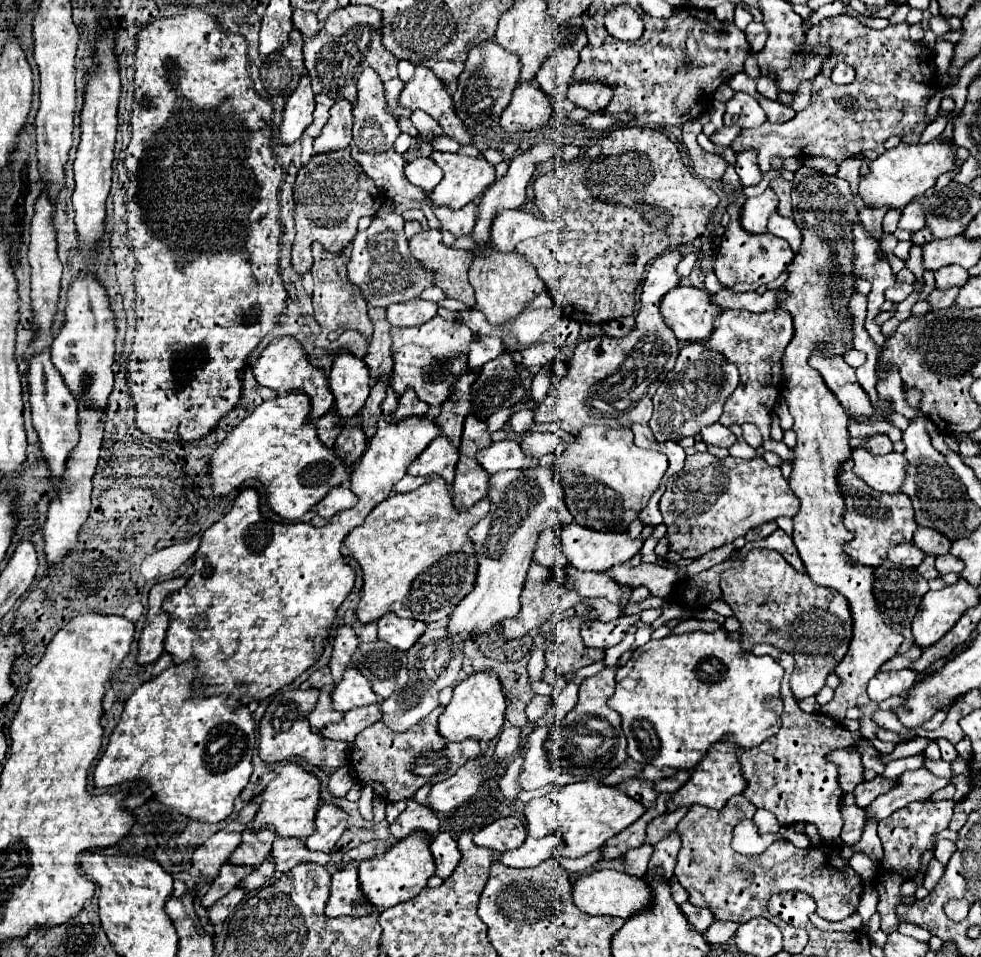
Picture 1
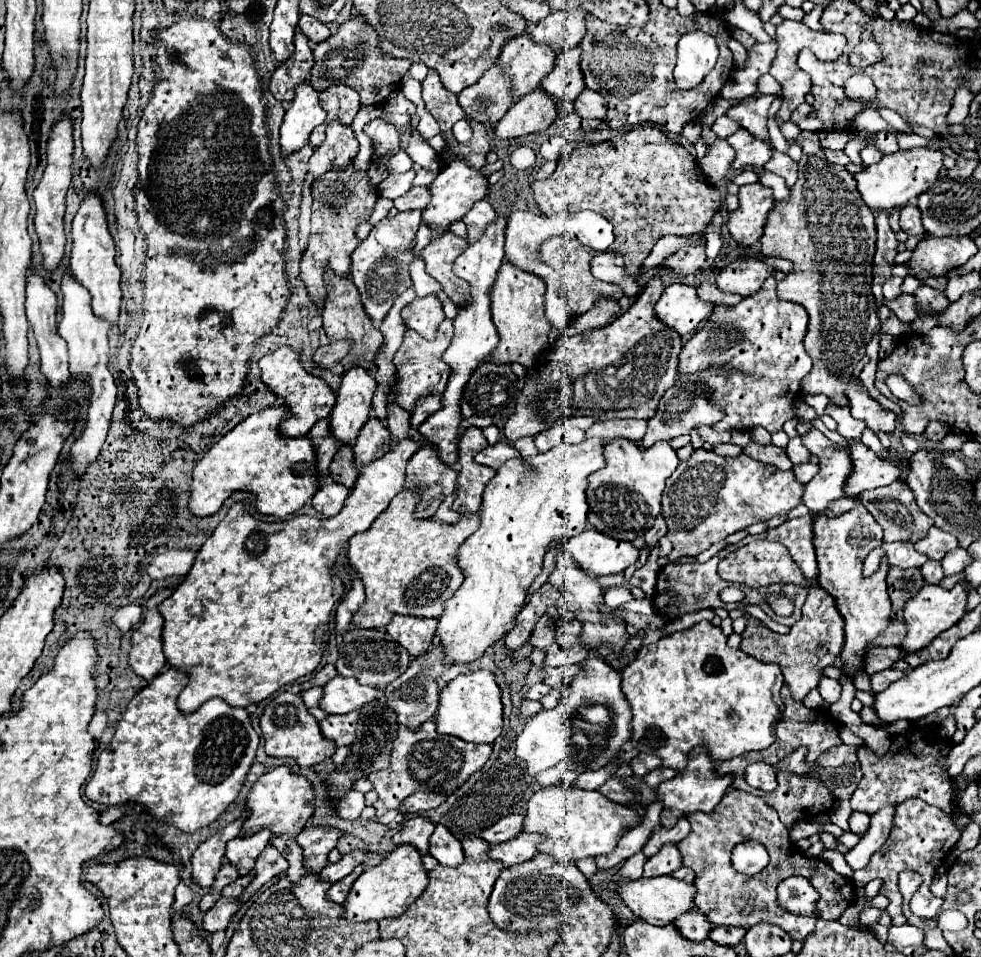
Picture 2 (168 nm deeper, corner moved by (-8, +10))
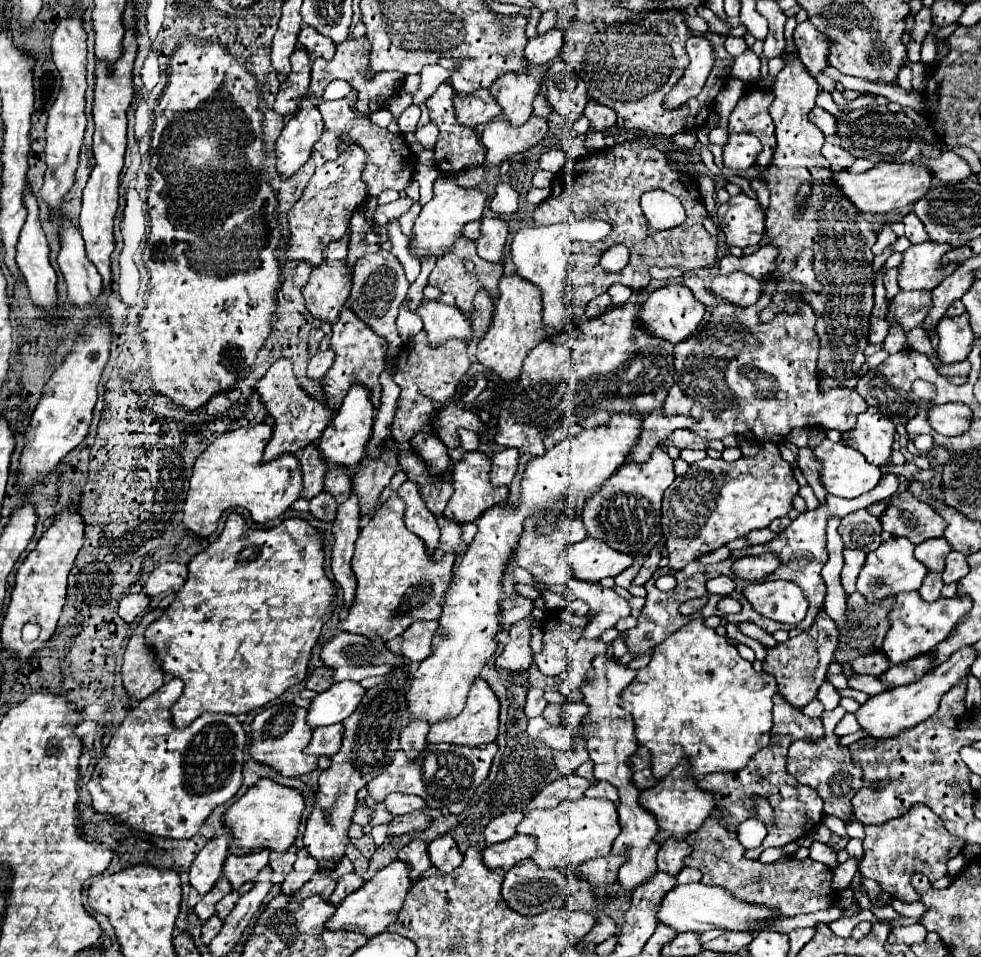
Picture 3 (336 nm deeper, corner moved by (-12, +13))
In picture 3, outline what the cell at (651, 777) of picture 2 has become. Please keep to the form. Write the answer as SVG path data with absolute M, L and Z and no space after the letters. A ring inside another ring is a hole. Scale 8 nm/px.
M650 768L640 770L640 772L636 772L636 774L634 774L634 784L636 784L640 790L650 788L650 786L654 786L656 782L658 782L658 780L652 776L652 770L650 770Z

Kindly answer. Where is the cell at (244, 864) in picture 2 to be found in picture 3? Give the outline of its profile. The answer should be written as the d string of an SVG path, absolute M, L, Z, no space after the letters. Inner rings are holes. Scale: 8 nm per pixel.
M258 850L254 854L244 854L244 856L230 854L224 862L224 876L238 890L244 882L256 878L256 874L268 864L268 856L270 850Z

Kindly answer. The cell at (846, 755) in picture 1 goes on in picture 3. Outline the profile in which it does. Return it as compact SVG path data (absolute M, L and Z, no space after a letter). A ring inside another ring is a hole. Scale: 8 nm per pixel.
M840 705L834 710L824 710L821 720L824 727L824 738L818 742L808 742L808 740L796 740L788 748L788 758L786 758L786 770L806 786L816 788L818 796L824 800L824 812L834 814L842 818L844 822L848 820L852 812L852 796L856 790L862 786L862 768L854 766L850 752L846 746L840 744L840 738L834 734L837 723L844 717L846 710Z

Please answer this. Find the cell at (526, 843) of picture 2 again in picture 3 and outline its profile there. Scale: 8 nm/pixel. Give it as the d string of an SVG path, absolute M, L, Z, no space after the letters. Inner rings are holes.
M518 834L502 844L492 844L484 850L484 864L488 868L502 868L504 872L516 866L520 860L530 858L536 850L534 836Z

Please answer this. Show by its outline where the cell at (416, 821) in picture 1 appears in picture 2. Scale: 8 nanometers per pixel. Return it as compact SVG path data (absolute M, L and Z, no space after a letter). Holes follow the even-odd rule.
M412 817L402 825L402 831L396 831L392 841L394 845L412 845L420 855L428 853L428 841L434 831L434 825L426 817Z

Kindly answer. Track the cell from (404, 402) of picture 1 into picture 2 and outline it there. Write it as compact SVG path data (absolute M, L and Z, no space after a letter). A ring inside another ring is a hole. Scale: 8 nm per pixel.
M432 395L432 397L422 397L422 399L418 399L418 405L416 405L414 413L412 413L410 423L412 423L414 427L422 425L422 423L424 423L430 415L434 415L440 407L442 407L442 397L440 397L440 395Z

